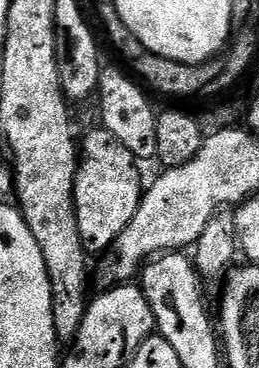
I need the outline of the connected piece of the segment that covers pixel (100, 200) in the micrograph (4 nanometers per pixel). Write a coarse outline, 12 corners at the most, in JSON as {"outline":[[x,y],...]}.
{"outline":[[106,129],[81,139],[75,212],[84,249],[110,252],[144,184]]}

